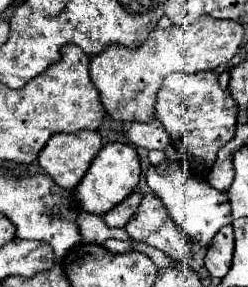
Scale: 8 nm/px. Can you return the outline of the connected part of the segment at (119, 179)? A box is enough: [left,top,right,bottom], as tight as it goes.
[73,142,141,216]

